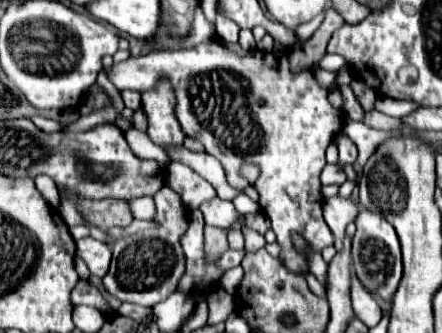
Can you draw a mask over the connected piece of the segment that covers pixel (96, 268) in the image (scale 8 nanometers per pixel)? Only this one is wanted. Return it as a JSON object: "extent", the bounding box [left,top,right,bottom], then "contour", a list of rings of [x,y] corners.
{"extent":[75,239,111,277],"contour":[[[83,239],[83,241],[77,241],[75,245],[77,245],[75,253],[87,263],[91,275],[105,277],[111,261],[111,249],[107,247],[107,243],[101,243],[95,239]]]}

